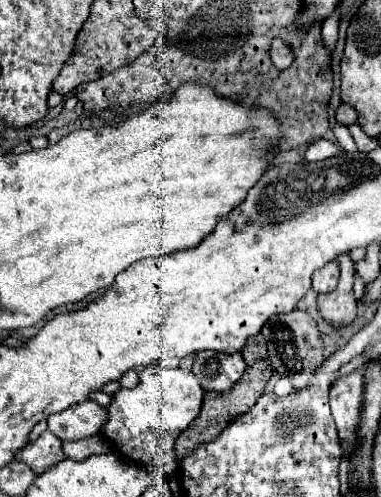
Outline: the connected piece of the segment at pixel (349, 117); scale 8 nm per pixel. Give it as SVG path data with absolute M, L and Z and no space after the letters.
M341 104L341 106L337 108L337 122L343 124L343 126L351 126L351 124L357 122L357 112L355 112L351 106Z

